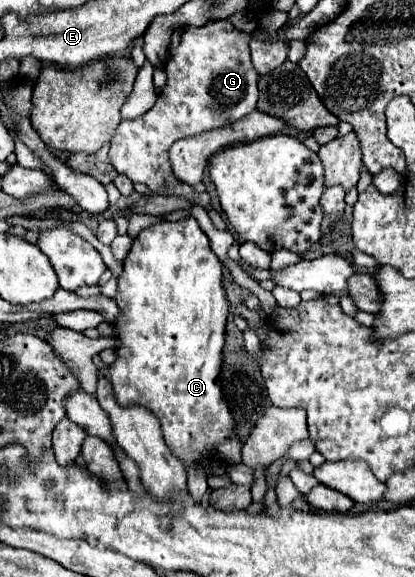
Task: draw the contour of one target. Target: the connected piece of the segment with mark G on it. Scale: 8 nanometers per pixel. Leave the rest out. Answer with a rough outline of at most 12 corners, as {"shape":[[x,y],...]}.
{"shape":[[183,27],[155,105],[111,163],[159,193],[169,147],[257,105],[251,35]]}

